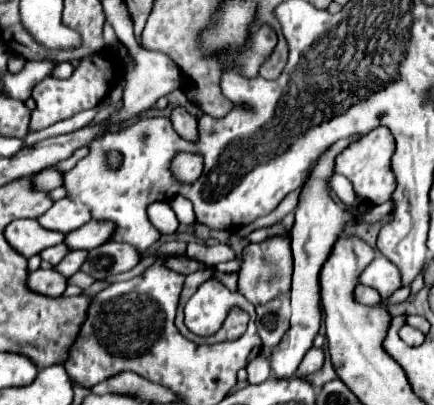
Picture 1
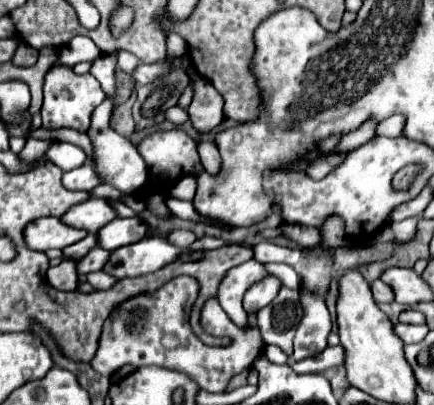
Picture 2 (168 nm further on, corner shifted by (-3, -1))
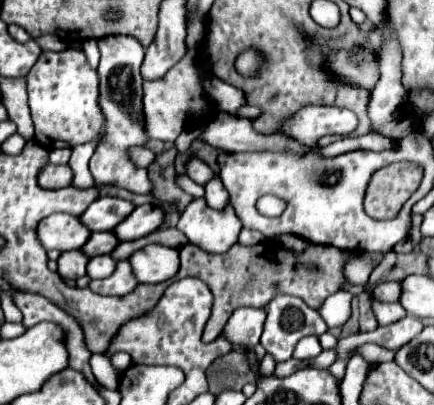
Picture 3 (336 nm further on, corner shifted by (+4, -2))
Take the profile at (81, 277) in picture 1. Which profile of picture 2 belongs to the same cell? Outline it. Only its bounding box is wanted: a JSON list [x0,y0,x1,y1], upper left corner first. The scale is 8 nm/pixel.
[87,271,115,289]

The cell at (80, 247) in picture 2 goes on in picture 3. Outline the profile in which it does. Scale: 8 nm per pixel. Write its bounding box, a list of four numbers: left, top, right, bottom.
[82,232,120,256]

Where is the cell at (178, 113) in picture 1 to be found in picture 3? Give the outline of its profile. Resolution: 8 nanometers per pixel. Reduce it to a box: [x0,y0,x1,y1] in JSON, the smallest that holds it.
[204,176,230,210]

